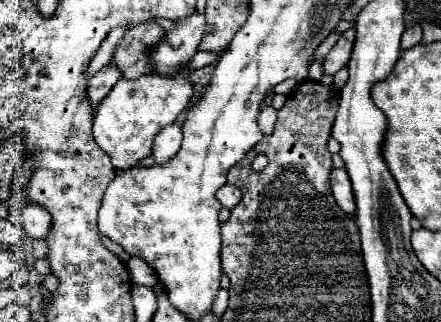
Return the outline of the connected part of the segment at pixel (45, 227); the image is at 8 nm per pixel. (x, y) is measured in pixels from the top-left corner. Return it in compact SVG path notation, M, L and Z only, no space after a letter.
M29 204L21 212L21 224L25 228L25 234L31 238L45 238L51 228L51 216L49 212L39 204Z

